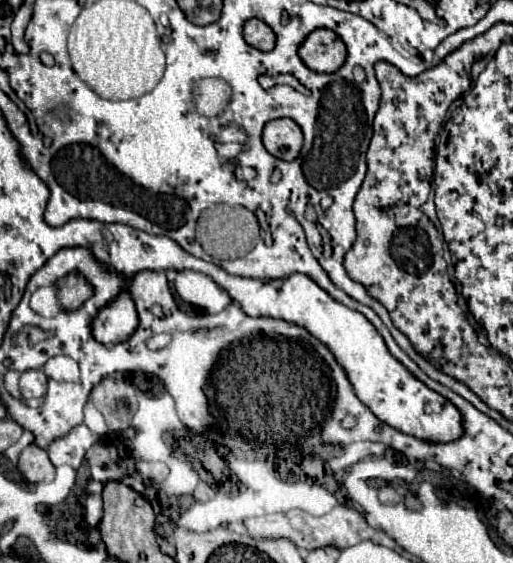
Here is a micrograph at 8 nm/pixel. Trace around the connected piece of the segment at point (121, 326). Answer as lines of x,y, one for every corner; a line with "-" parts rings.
123,289
111,303
101,307
91,321
91,333
95,341
103,345
127,341
137,327
139,315
127,289

